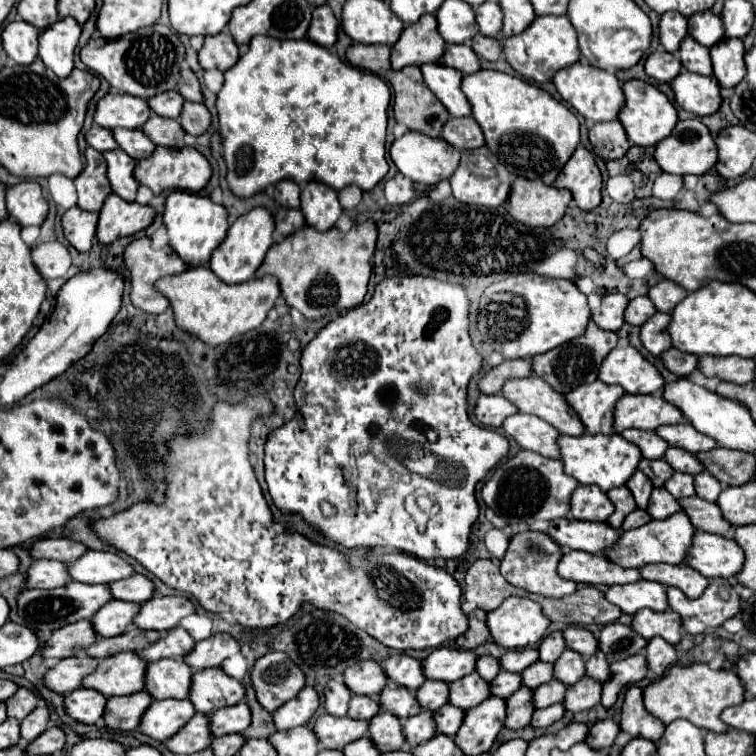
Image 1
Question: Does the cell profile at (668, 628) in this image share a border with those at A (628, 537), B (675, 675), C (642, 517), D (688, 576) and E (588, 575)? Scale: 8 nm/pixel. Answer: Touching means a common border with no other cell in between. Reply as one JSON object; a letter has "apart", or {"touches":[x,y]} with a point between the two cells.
{"A":"apart","B":"apart","C":"apart","D":"apart","E":"apart"}

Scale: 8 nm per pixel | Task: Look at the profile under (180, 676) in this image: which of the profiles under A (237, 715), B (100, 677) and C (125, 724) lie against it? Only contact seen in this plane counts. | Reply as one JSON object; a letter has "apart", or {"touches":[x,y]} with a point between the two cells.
{"A":"apart","B":{"touches":[144,675]},"C":{"touches":[149,695]}}

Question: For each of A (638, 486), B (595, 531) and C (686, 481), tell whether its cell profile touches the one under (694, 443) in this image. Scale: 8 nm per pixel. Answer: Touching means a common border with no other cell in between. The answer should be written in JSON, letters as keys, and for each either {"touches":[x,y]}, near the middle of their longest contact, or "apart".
{"A":"apart","B":"apart","C":"apart"}

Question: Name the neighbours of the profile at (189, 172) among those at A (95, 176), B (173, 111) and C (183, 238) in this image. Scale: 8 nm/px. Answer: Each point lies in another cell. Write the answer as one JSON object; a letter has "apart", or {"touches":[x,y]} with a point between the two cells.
{"A":"apart","B":"apart","C":{"touches":[184,190]}}

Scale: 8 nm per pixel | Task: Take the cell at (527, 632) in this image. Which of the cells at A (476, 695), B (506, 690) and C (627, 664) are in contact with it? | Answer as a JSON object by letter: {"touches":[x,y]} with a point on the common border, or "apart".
{"A":"apart","B":"apart","C":"apart"}

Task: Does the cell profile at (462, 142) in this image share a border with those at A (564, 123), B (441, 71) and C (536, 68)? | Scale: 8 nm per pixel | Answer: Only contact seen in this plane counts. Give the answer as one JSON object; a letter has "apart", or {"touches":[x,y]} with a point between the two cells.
{"A":{"touches":[479,128]},"B":{"touches":[460,116]},"C":"apart"}

